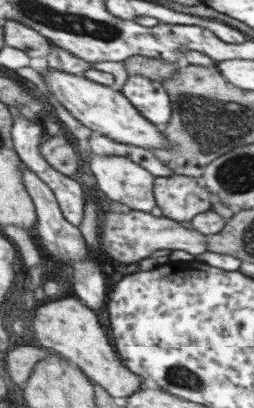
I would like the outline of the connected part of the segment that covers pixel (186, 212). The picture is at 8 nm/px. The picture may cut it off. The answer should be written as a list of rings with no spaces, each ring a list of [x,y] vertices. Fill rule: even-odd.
[[[178,174],[170,175],[170,177],[155,177],[153,179],[153,198],[163,217],[174,219],[174,221],[178,222],[190,221],[194,215],[211,209],[208,191],[197,180],[196,178]]]

